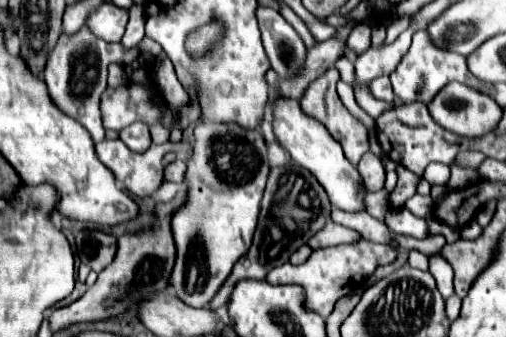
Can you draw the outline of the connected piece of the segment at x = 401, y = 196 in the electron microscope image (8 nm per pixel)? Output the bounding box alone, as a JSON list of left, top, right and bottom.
[389,165,419,207]

